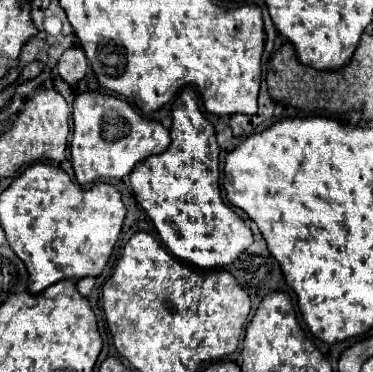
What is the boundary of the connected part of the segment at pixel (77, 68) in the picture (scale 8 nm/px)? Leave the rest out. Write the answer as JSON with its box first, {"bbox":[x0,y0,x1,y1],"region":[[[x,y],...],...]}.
{"bbox":[57,46,89,84],"region":[[[75,46],[67,52],[63,52],[63,56],[59,58],[59,64],[57,64],[57,72],[67,84],[75,84],[87,74],[87,66],[89,66],[87,56],[83,54],[83,50],[79,46]]]}

